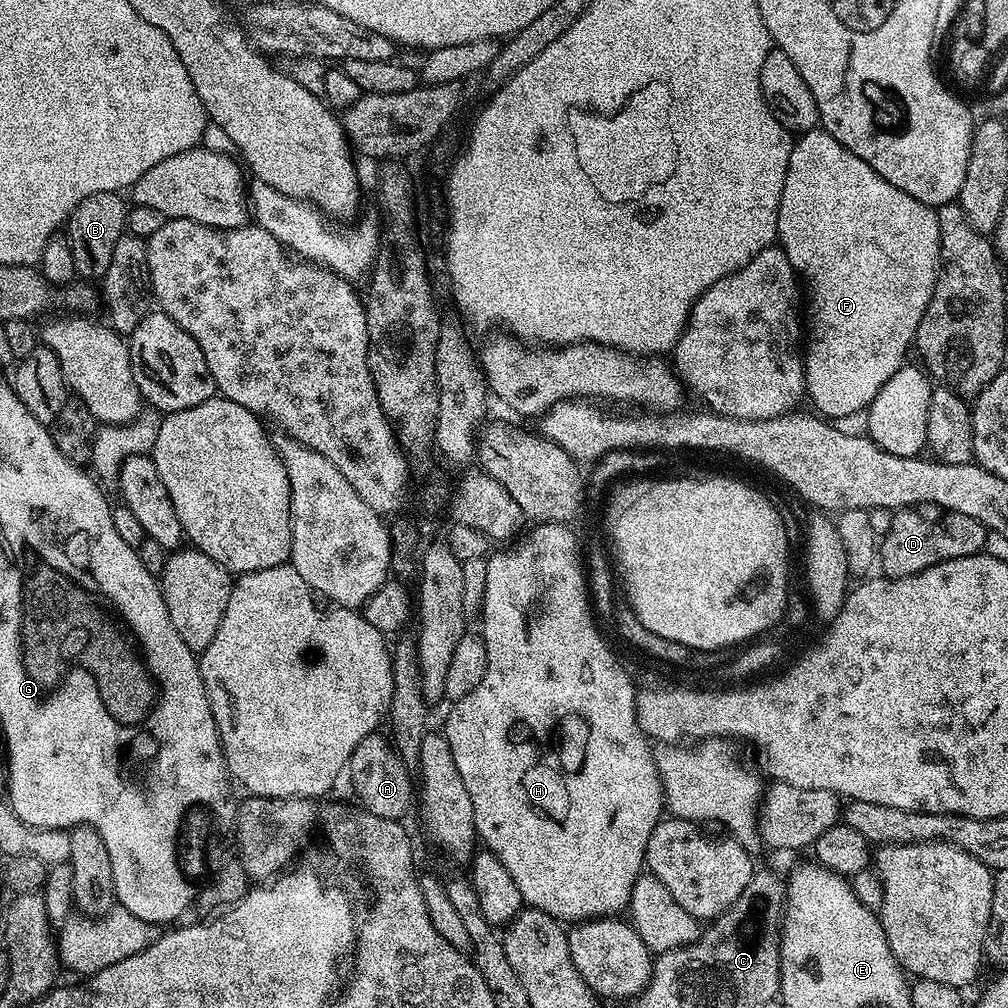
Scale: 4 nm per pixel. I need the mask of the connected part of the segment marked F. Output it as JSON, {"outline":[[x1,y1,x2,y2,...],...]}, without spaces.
{"outline":[[817,126,792,145,776,235,806,289,807,399,812,399,817,408,813,409,824,418,867,408,890,376,906,364,904,355,913,347,926,306,932,300,940,267,940,223,935,211,886,182,858,154,846,150,838,138]]}

